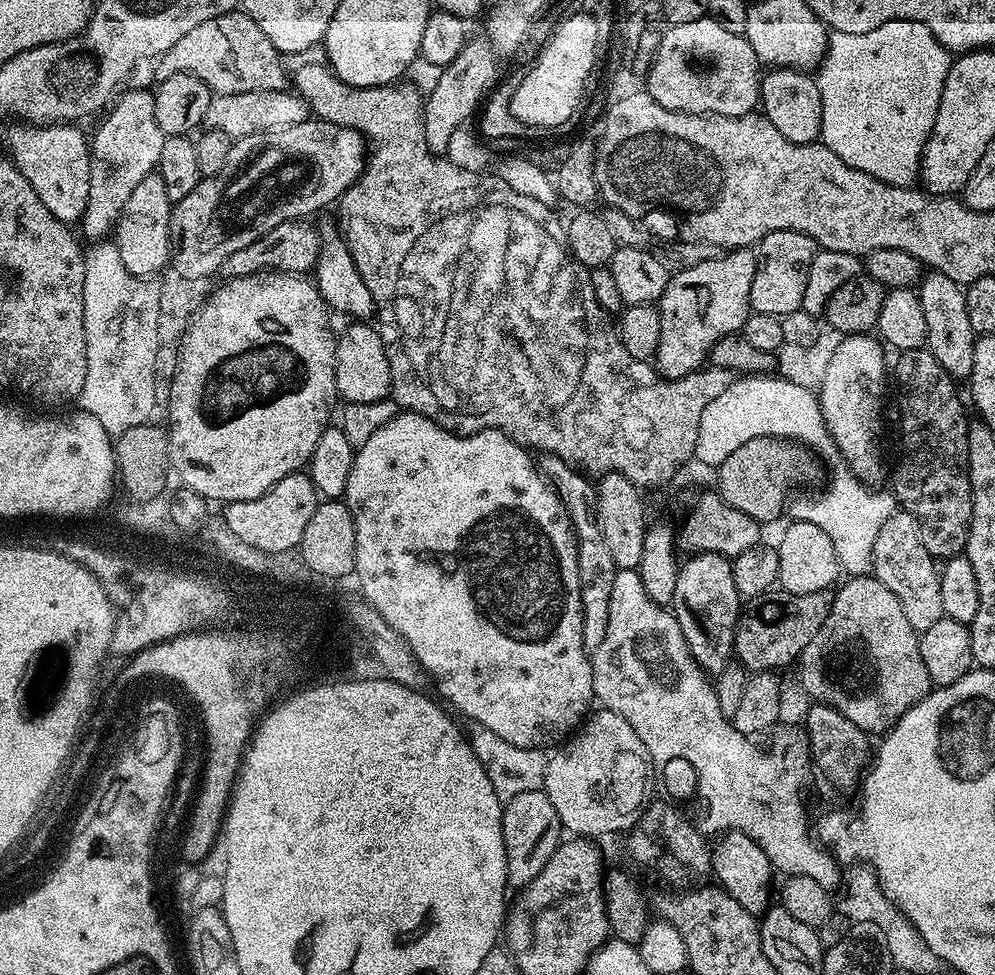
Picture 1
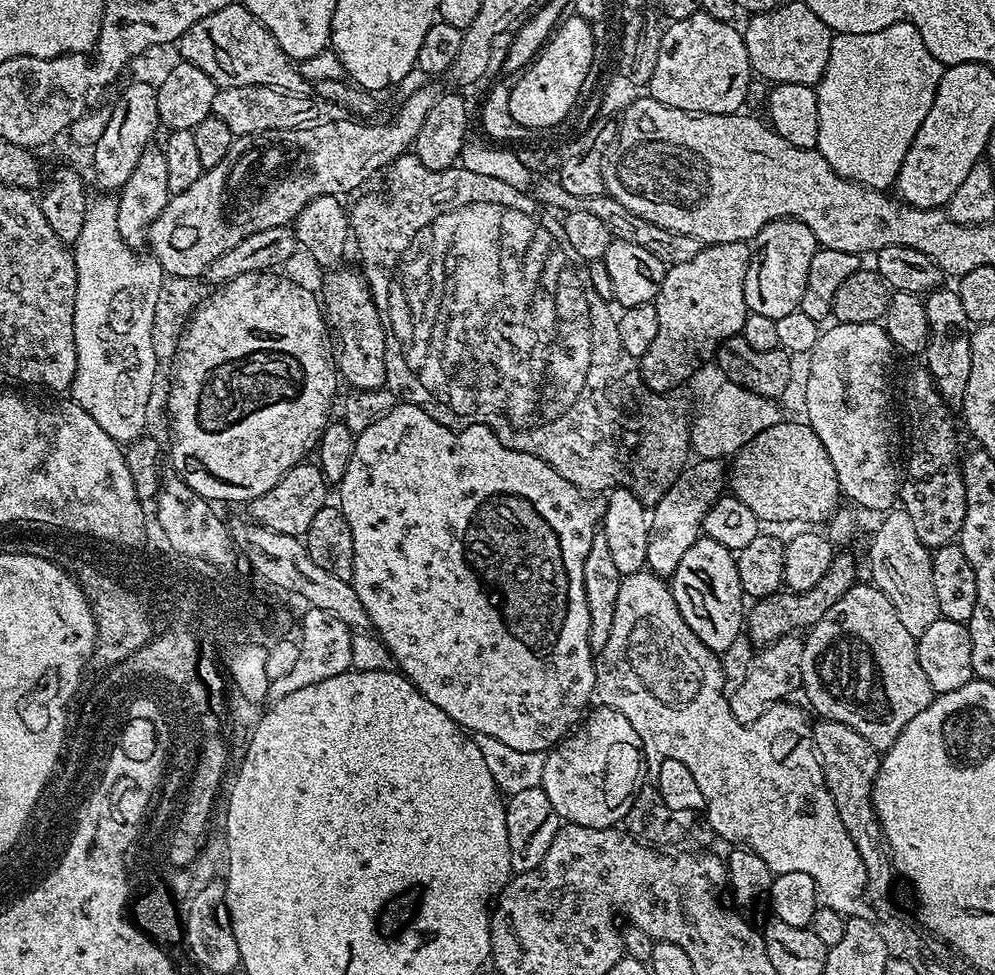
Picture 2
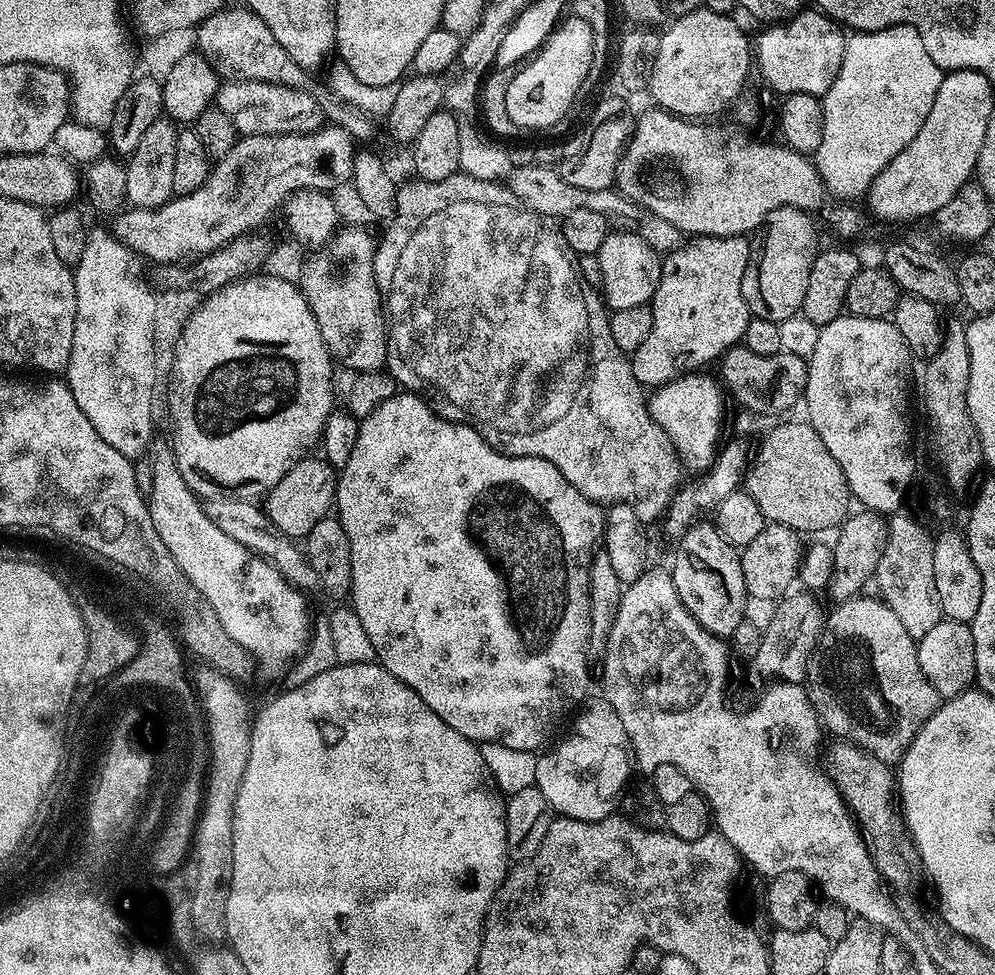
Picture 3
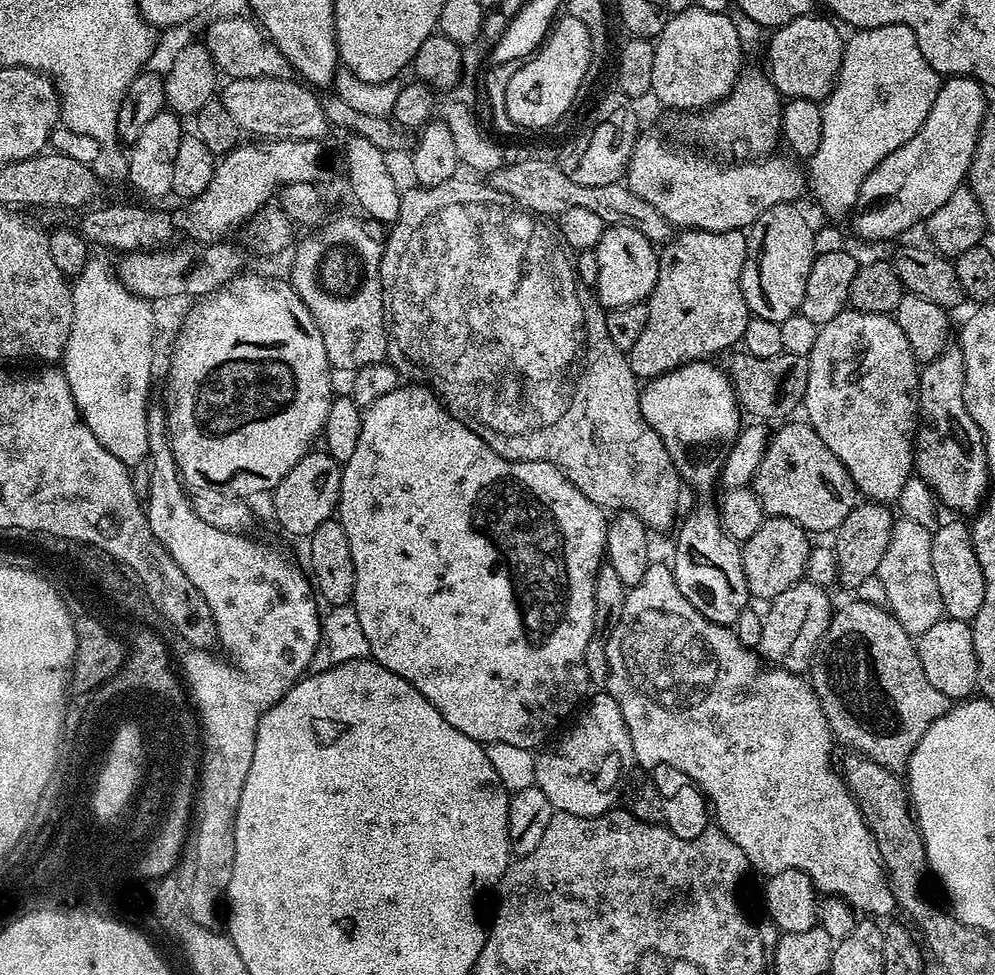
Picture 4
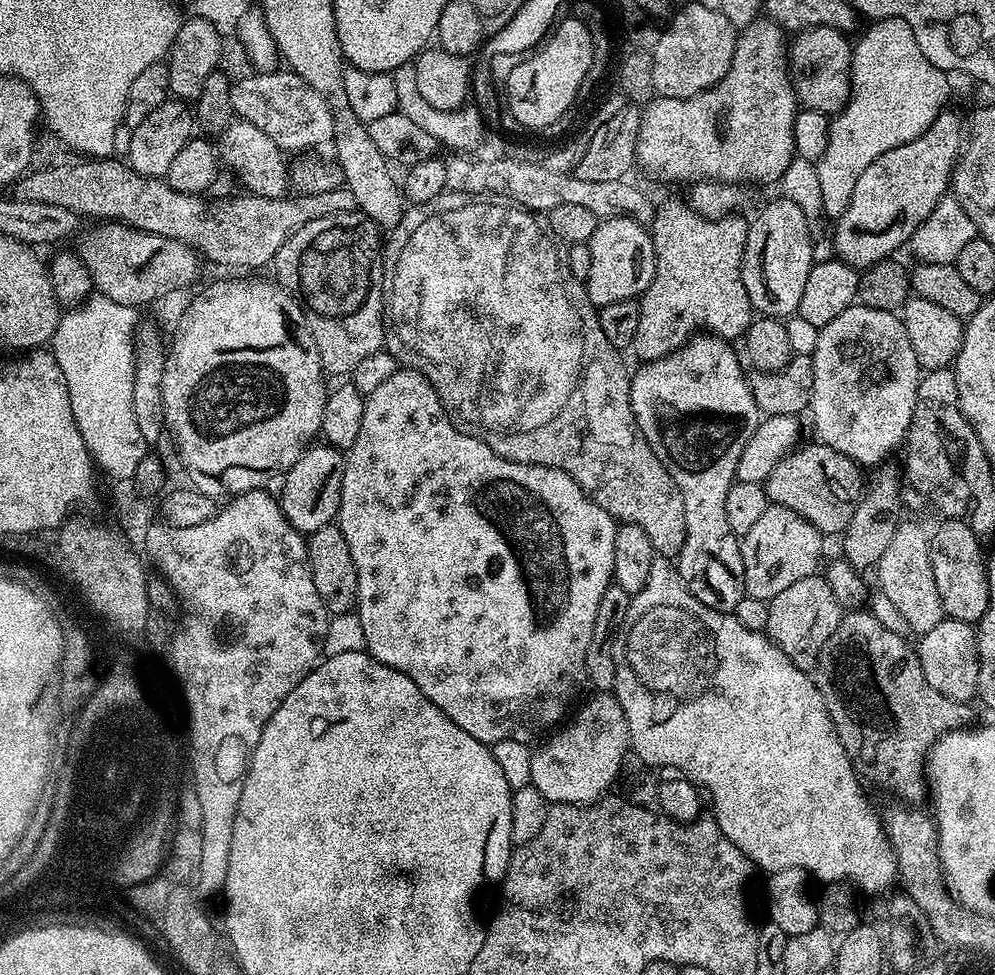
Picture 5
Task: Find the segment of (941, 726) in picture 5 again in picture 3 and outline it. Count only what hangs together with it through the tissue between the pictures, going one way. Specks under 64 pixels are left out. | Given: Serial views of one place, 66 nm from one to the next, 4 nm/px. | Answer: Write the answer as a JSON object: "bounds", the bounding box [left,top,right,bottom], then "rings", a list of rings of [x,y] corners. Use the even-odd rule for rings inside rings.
{"bounds":[806,595,942,766],"rings":[[[868,595],[841,600],[833,607],[836,608],[833,612],[827,613],[824,628],[816,640],[816,649],[808,659],[806,691],[821,725],[827,731],[829,728],[833,737],[859,744],[873,752],[883,764],[892,766],[904,757],[918,730],[936,713],[942,697],[922,674],[916,653],[917,641],[906,634],[898,614],[894,614],[883,599]]]}

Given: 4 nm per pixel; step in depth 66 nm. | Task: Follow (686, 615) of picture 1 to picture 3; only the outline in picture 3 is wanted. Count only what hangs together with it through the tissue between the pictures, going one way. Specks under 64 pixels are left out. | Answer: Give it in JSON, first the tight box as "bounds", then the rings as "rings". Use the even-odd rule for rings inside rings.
{"bounds":[670,522,750,638],"rings":[[[697,522],[679,539],[680,549],[676,561],[670,565],[672,581],[678,590],[678,598],[690,610],[690,614],[707,632],[721,638],[730,638],[746,618],[744,607],[750,604],[746,582],[742,578],[740,552],[732,547],[716,529],[715,523]]]}

